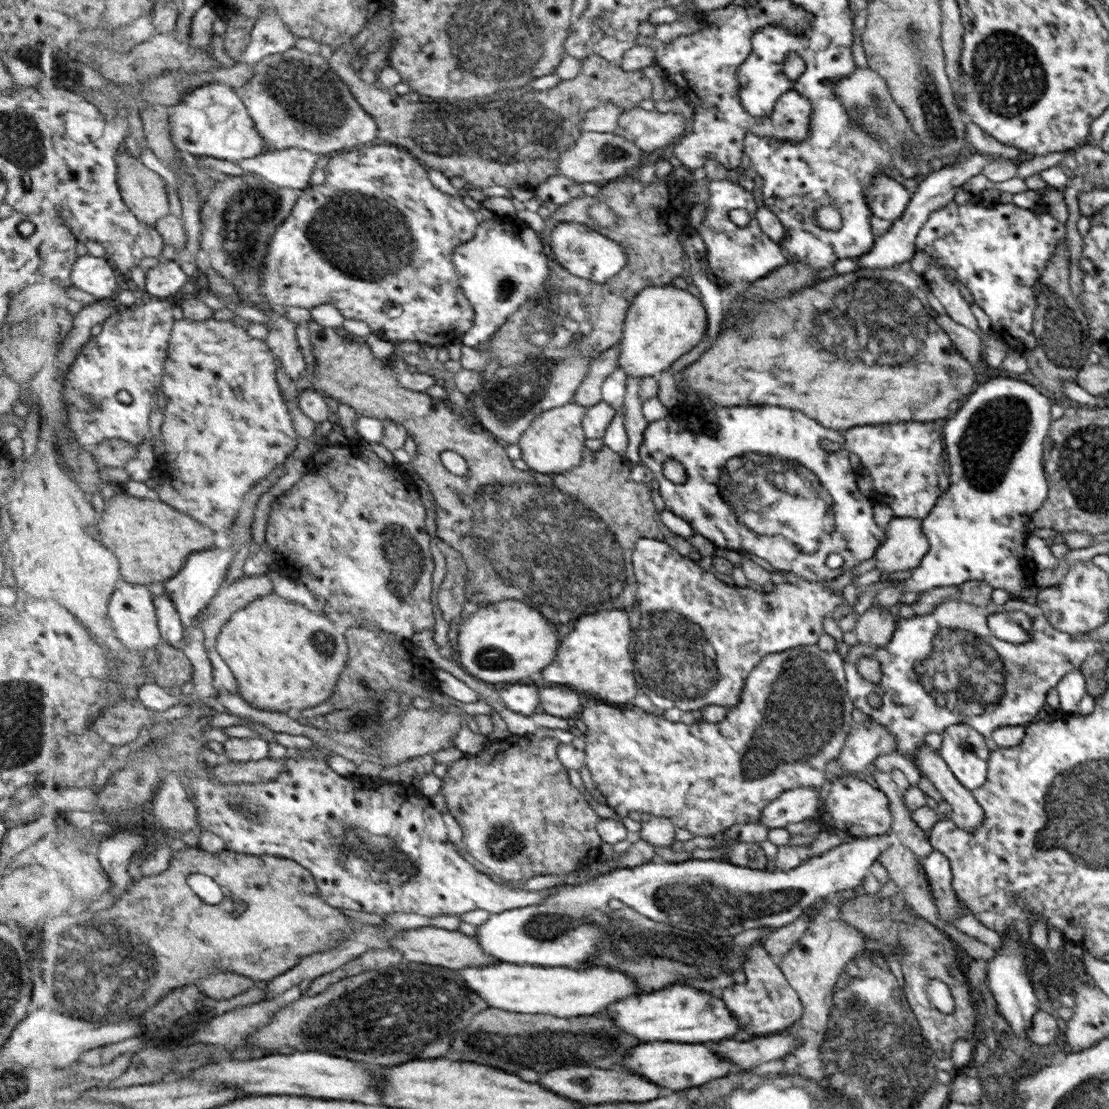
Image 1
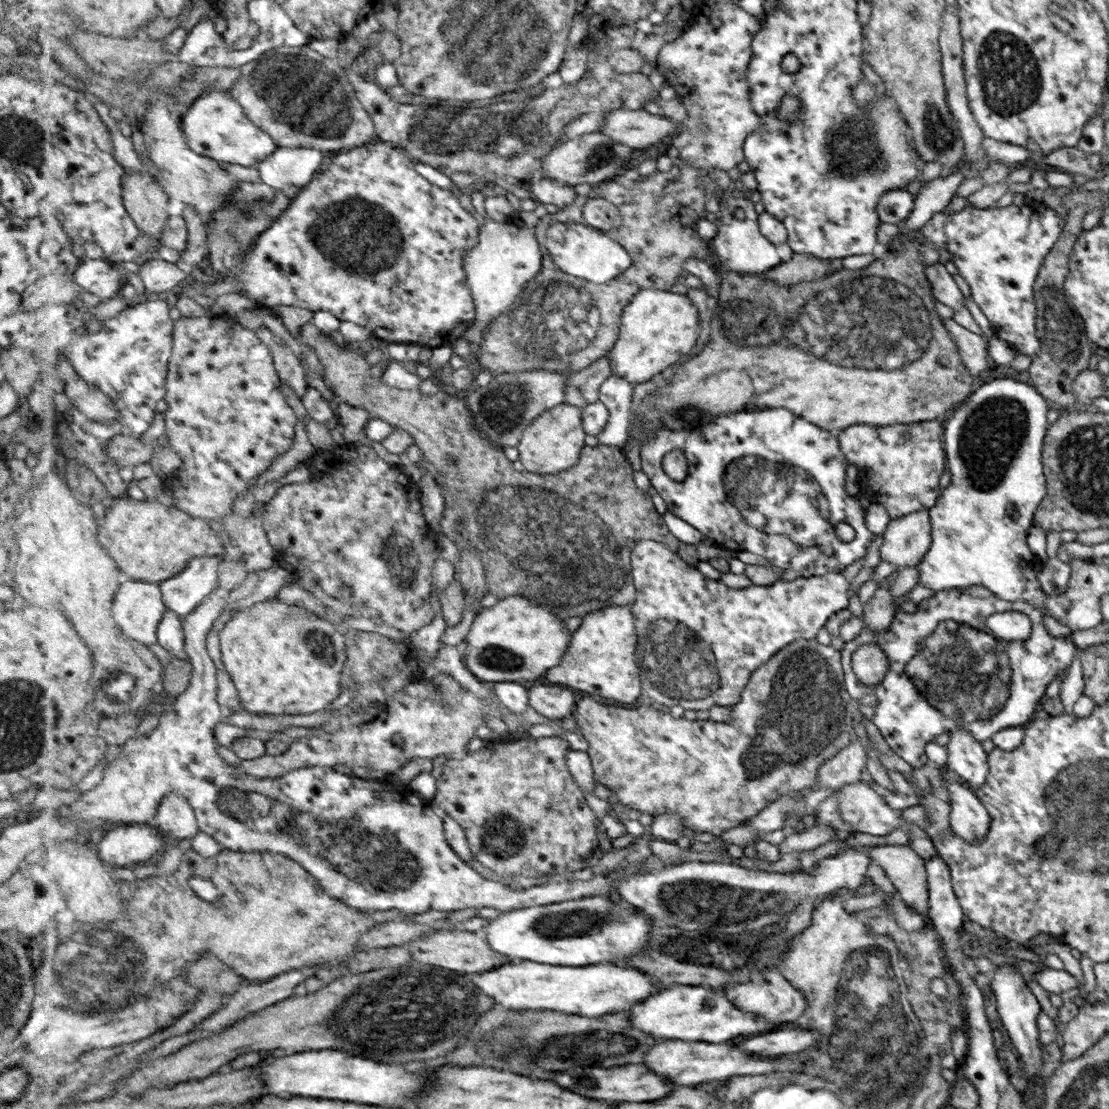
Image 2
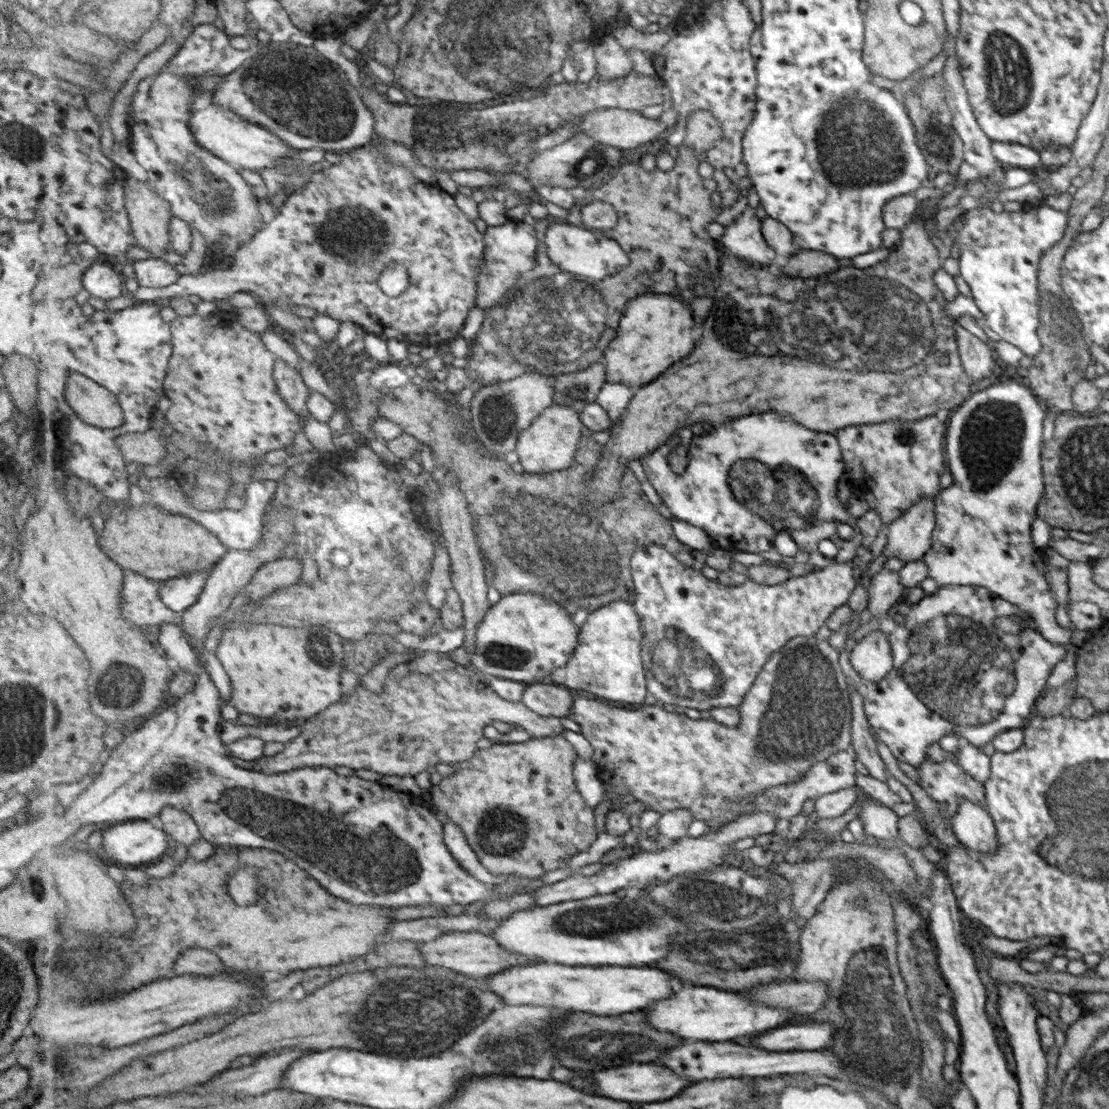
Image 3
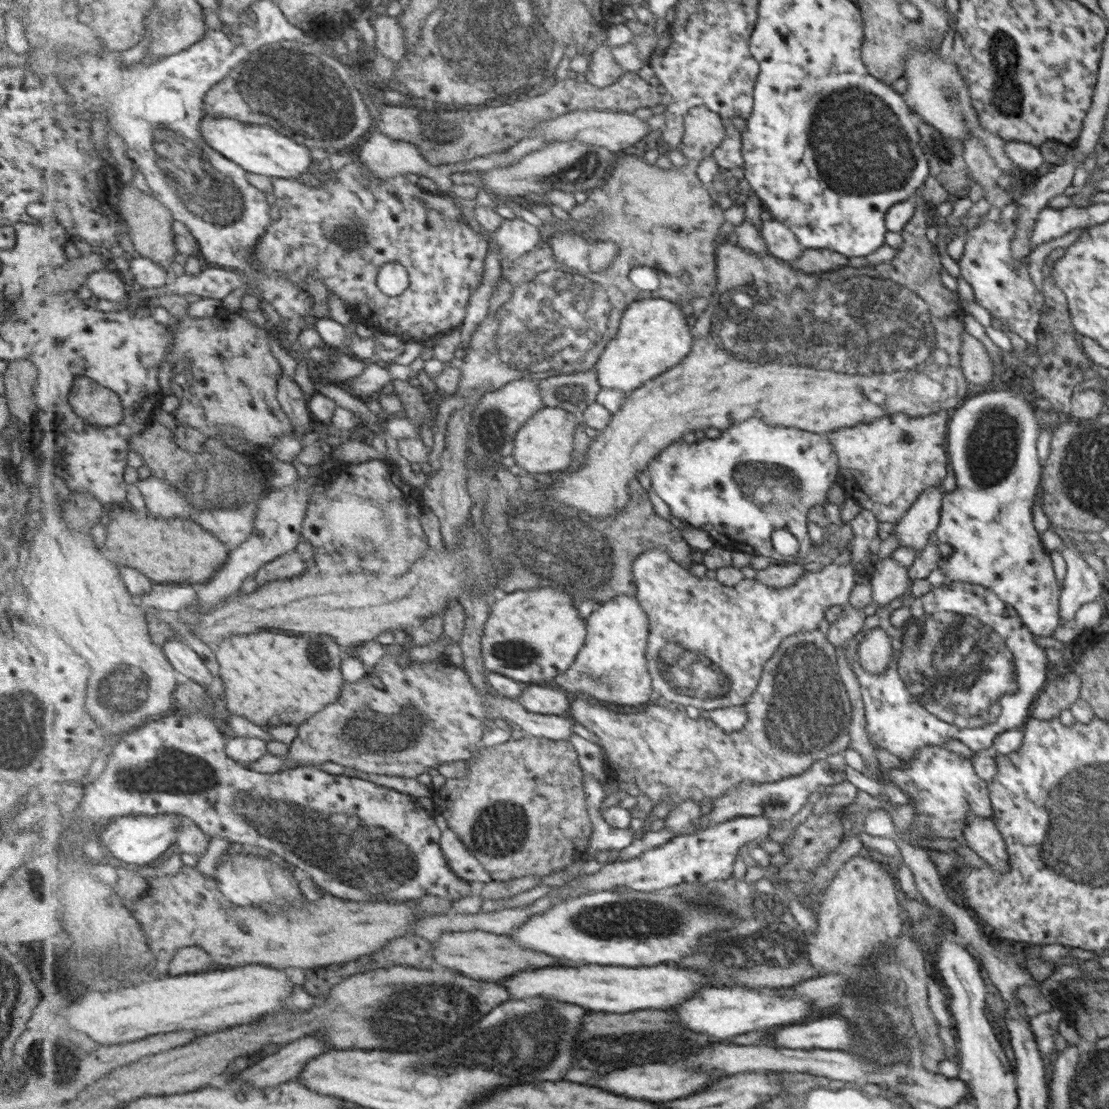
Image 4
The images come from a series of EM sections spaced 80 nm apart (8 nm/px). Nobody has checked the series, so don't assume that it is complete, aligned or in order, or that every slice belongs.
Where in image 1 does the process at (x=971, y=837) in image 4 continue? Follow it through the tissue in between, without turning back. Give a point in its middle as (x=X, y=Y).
(x=965, y=811)

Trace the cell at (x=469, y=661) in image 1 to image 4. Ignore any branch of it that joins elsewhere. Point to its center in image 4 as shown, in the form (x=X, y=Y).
(x=535, y=636)

